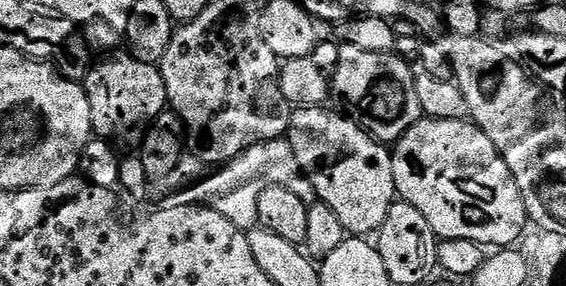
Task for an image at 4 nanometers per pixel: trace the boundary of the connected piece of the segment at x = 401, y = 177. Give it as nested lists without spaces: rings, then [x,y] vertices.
[[[422,118],[409,130],[392,149],[394,164],[394,186],[396,195],[402,201],[415,206],[434,234],[441,240],[451,238],[467,238],[467,242],[475,242],[482,246],[490,246],[500,250],[516,245],[517,239],[525,232],[527,213],[523,194],[507,166],[505,157],[491,146],[491,138],[483,134],[476,124],[469,120],[430,120]]]

